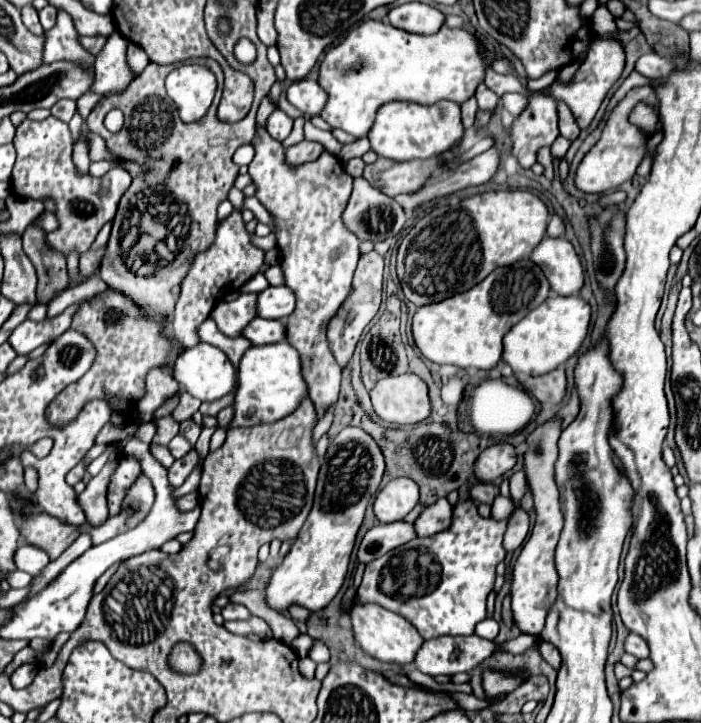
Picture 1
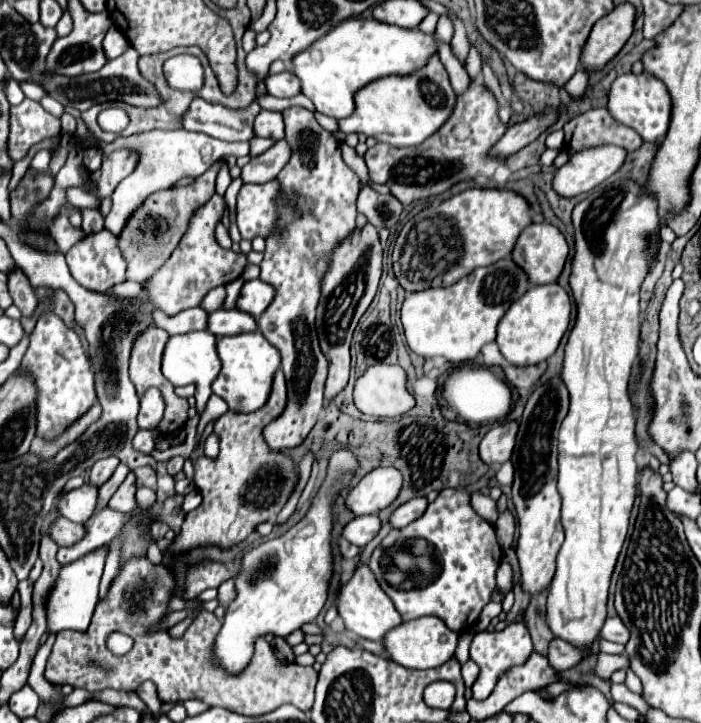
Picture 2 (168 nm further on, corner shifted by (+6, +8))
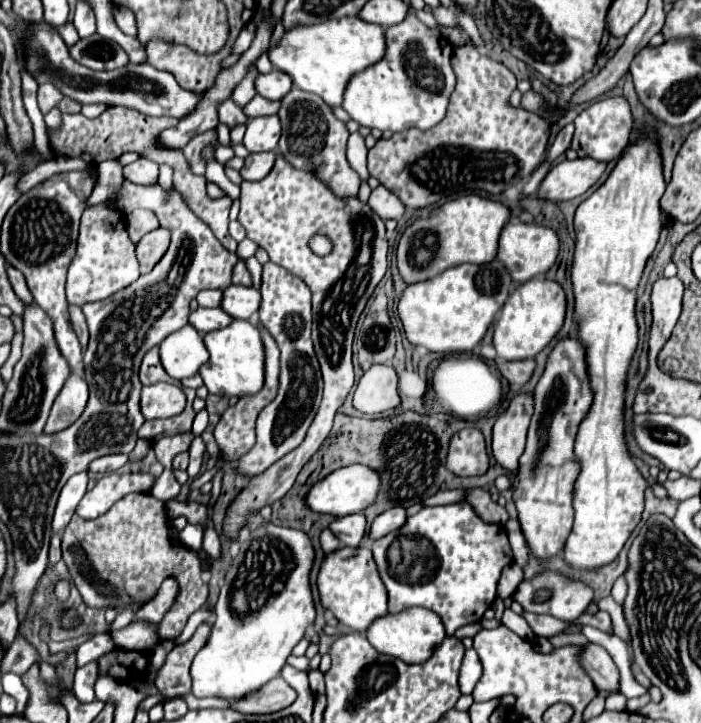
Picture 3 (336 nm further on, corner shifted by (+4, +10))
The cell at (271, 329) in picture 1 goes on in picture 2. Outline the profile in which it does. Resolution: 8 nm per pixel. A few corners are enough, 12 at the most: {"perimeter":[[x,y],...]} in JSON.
{"perimeter":[[232,309],[212,311],[216,337],[256,331],[256,317]]}

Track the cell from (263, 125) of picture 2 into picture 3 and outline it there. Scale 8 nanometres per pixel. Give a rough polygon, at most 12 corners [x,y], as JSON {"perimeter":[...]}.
{"perimeter":[[276,115],[248,121],[244,147],[274,151],[280,139]]}

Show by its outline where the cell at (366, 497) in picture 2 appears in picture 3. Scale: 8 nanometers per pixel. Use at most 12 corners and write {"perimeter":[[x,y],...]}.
{"perimeter":[[348,465],[316,481],[304,501],[342,517],[372,505],[380,475]]}

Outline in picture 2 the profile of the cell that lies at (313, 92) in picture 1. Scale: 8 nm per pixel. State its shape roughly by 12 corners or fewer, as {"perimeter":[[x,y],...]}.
{"perimeter":[[282,71],[266,79],[268,95],[300,95],[300,79]]}

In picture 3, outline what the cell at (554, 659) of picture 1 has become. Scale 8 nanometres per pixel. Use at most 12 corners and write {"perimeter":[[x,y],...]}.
{"perimeter":[[586,645],[582,665],[604,693],[620,689],[620,673],[600,645]]}

